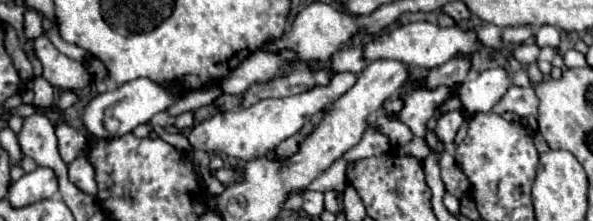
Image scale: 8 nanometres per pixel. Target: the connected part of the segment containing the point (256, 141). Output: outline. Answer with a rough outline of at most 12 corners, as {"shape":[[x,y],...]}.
{"shape":[[356,82],[220,112],[190,132],[194,150],[244,162],[314,122]]}

